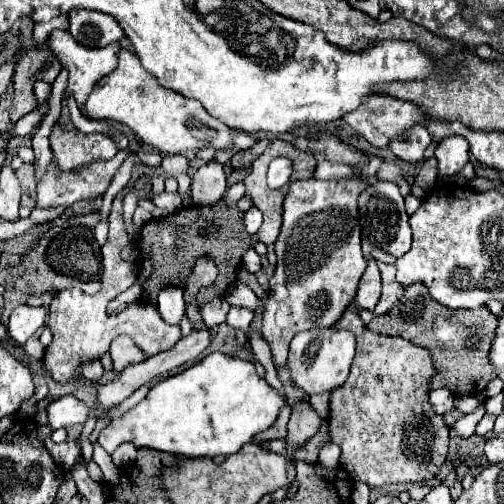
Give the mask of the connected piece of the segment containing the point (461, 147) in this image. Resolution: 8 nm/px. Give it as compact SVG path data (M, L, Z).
M448 137L438 143L436 149L438 171L442 177L458 175L466 163L470 163L470 149L464 137Z

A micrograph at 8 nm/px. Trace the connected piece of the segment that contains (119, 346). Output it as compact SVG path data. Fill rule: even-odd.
M116 337L110 345L110 355L112 355L112 361L114 361L114 369L120 373L126 365L130 363L138 363L138 361L144 361L146 357L142 355L142 351L132 343L130 337Z

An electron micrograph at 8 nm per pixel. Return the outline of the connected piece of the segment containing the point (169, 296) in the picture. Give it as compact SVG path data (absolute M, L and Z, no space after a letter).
M168 287L158 295L158 311L160 317L168 323L168 325L180 325L182 317L186 315L186 307L184 307L184 299L182 299L182 291L178 287Z

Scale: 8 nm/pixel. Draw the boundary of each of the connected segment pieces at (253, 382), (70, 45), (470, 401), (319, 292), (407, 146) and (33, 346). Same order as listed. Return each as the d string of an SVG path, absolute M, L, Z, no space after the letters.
M210 353L200 363L190 369L168 377L154 385L148 395L120 419L114 419L100 435L98 443L106 453L114 453L122 441L130 441L136 447L150 447L174 455L184 457L216 457L216 455L234 455L242 449L242 445L250 443L258 433L266 431L279 416L282 407L288 405L286 397L272 389L266 379L258 377L254 363L242 361L224 353Z
M54 29L48 35L48 45L62 67L68 69L68 93L74 95L80 107L94 83L116 67L116 53L120 51L120 43L108 45L106 49L86 49L62 29Z
M478 393L478 395L458 395L454 409L466 415L466 413L476 411L484 401L486 401L486 395L484 393Z
M356 177L346 179L306 179L294 181L284 199L282 229L276 239L276 273L270 279L270 297L264 303L262 313L262 335L272 349L272 359L276 365L286 365L288 345L292 337L300 331L312 329L316 325L332 327L352 305L358 289L358 281L366 269L366 259L360 247L360 209L358 197L368 187L366 181Z
M416 125L414 129L410 129L406 133L408 137L402 137L402 139L394 139L390 143L390 149L396 157L400 157L402 161L406 163L418 163L418 161L424 161L424 151L426 147L432 143L432 137L430 133L426 131L424 125Z
M34 335L32 339L28 339L28 341L26 341L24 351L26 351L28 355L32 355L36 361L40 361L40 359L42 359L42 355L44 355L44 347L38 343L38 335Z

